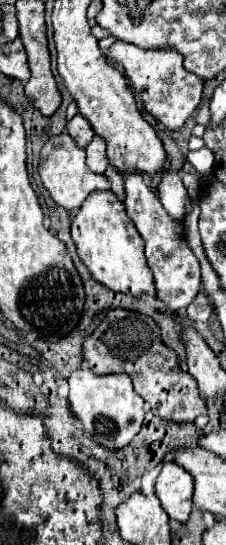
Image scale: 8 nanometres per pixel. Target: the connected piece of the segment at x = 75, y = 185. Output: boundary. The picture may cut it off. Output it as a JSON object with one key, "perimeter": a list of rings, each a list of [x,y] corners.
{"perimeter":[[[64,132],[58,136],[50,136],[46,140],[46,144],[40,150],[40,166],[38,166],[38,174],[42,184],[46,186],[46,190],[50,192],[52,200],[66,208],[68,212],[76,210],[82,206],[82,202],[86,200],[86,196],[94,190],[110,190],[108,178],[104,174],[96,174],[86,166],[86,152],[84,148],[78,148],[74,144],[74,140]]]}

